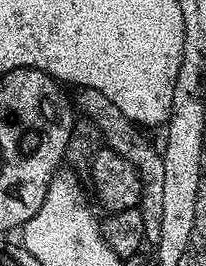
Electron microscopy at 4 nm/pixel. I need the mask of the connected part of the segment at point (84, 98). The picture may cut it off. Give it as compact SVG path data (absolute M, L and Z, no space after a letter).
M83 88L77 94L79 95L78 100L76 96L77 111L102 129L105 147L116 150L116 154L128 158L128 162L132 162L132 166L136 166L142 179L142 203L140 207L146 227L146 244L156 246L160 241L161 223L164 222L164 162L162 161L162 152L159 149L154 149L153 144L146 138L147 133L139 125L131 122L124 114L124 110L120 110L116 106L116 102L104 98L104 94L100 94L100 90Z

